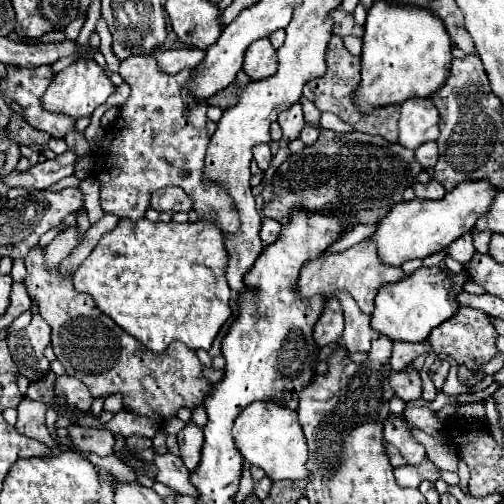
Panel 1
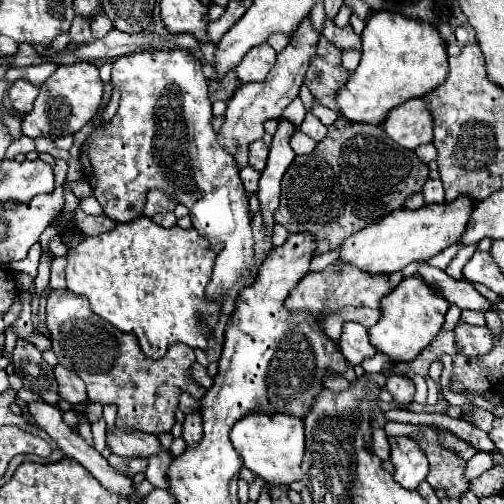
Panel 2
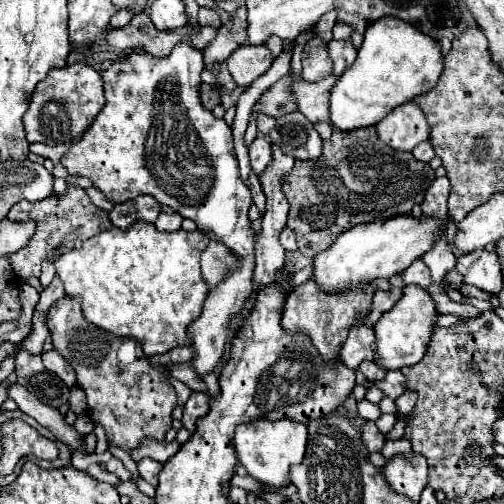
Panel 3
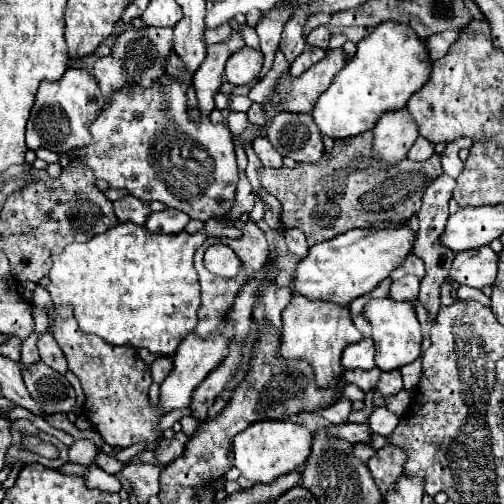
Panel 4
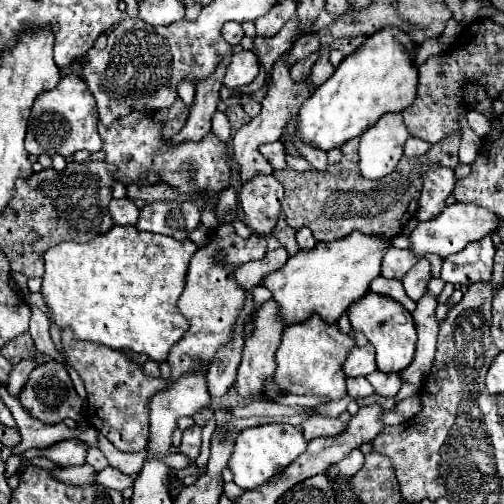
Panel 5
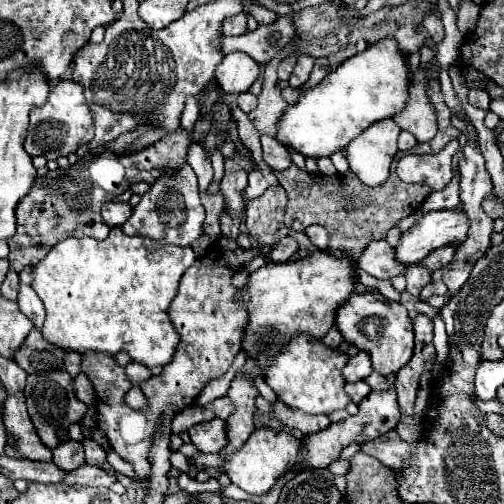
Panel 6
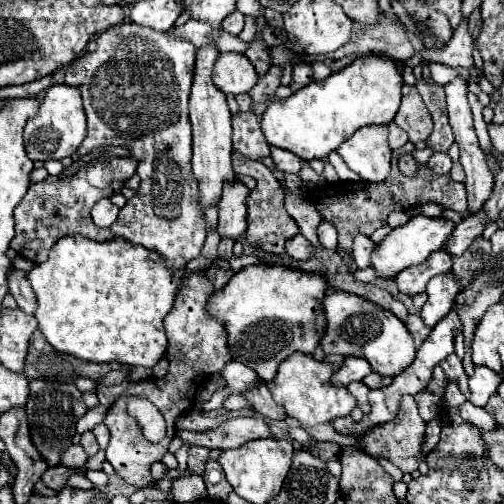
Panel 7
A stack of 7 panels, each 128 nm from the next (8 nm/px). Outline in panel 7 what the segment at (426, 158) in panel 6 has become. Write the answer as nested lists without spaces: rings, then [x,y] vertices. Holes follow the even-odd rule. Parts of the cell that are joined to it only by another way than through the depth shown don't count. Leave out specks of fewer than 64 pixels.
[[[434,152],[426,164],[428,164],[436,174],[448,174],[450,168],[452,168],[452,160],[450,160],[450,156],[448,156],[446,152]],[[411,154],[401,156],[398,161],[400,171],[408,177],[415,176],[420,165]]]

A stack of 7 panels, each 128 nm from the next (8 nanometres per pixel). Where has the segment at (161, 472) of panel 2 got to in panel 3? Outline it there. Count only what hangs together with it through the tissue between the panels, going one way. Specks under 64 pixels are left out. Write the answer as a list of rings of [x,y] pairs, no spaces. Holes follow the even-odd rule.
[[[142,458],[138,462],[138,472],[140,472],[140,478],[144,478],[150,486],[158,486],[158,474],[162,470],[162,464],[160,462],[154,462],[150,458]]]

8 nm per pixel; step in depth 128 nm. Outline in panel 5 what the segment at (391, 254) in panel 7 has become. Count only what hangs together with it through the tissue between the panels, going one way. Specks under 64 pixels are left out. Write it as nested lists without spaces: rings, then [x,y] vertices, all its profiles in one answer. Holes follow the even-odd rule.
[[[454,202],[446,206],[436,218],[428,222],[418,222],[418,226],[410,232],[410,252],[414,256],[424,256],[424,254],[438,254],[442,258],[460,252],[468,242],[480,240],[486,234],[492,234],[496,230],[496,216],[484,208],[476,208],[474,204],[460,204]]]

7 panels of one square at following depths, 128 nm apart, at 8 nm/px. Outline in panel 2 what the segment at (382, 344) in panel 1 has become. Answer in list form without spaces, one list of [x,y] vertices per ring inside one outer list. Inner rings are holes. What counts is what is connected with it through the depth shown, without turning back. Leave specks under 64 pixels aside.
[[[376,352],[372,358],[364,360],[362,368],[368,372],[368,374],[378,374],[378,372],[390,372],[392,368],[392,362],[386,358],[386,356],[380,356],[380,352]]]

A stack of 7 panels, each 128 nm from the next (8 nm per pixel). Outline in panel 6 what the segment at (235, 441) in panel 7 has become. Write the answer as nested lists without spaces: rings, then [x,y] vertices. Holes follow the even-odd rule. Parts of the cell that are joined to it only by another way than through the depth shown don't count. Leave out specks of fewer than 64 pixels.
[[[214,418],[210,422],[202,422],[202,424],[196,424],[188,430],[190,434],[190,440],[192,444],[208,454],[208,452],[220,452],[226,444],[228,444],[228,438],[226,438],[226,422],[222,418]]]

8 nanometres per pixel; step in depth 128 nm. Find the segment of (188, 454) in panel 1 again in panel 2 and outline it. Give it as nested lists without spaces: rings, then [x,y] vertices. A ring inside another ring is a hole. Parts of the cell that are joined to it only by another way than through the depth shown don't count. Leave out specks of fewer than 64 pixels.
[[[198,410],[186,414],[186,420],[184,420],[182,426],[184,426],[182,438],[186,440],[186,444],[200,442],[200,436],[202,436],[202,418],[200,418],[200,412]]]

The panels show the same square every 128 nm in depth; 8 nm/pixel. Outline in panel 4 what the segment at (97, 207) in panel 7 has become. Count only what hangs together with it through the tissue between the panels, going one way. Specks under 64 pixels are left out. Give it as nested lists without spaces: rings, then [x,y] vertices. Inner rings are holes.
[[[124,196],[114,202],[114,214],[120,222],[134,222],[138,226],[144,226],[150,208],[146,202],[134,198],[134,196]]]

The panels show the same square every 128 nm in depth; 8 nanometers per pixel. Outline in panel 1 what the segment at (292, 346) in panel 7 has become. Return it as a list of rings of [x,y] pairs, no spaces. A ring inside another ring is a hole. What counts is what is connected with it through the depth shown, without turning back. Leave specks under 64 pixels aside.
[[[480,180],[480,184],[460,184],[440,200],[420,200],[414,198],[410,202],[396,204],[384,220],[380,220],[374,234],[368,236],[370,242],[378,248],[378,258],[388,266],[402,266],[414,258],[426,258],[448,248],[462,234],[470,232],[476,220],[490,208],[492,204],[492,188],[488,188],[488,180]]]

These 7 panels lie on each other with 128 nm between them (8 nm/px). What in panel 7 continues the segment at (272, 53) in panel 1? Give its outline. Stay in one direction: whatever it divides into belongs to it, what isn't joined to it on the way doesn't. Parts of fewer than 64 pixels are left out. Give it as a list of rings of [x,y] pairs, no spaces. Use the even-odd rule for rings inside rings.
[[[236,52],[220,54],[212,70],[212,82],[224,94],[236,96],[248,92],[256,84],[256,80],[258,74],[250,64],[250,60],[244,54],[236,54]]]

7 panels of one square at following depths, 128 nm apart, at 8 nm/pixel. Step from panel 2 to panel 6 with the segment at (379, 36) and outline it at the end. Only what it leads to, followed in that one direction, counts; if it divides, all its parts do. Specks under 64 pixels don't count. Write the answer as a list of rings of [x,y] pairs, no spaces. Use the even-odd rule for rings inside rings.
[[[394,40],[370,44],[362,54],[356,54],[332,70],[318,86],[308,88],[294,104],[290,104],[276,124],[276,140],[306,158],[322,158],[342,152],[352,138],[364,132],[370,124],[392,118],[408,100],[410,72],[406,58],[396,48]]]

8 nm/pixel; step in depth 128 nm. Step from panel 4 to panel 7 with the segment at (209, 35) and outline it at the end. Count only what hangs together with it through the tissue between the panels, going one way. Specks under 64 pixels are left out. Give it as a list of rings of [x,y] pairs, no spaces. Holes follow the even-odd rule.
[[[236,10],[236,12],[232,12],[230,16],[226,16],[226,18],[224,18],[222,28],[224,28],[228,34],[238,36],[238,34],[242,32],[242,28],[244,28],[244,16],[242,16],[238,10]]]

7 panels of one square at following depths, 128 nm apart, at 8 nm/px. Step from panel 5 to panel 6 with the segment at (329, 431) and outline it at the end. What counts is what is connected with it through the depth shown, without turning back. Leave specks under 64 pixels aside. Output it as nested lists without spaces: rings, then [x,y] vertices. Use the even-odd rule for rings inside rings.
[[[272,402],[272,414],[280,420],[282,426],[294,428],[298,432],[302,432],[304,436],[320,432],[324,428],[330,426],[328,416],[308,416],[306,412],[300,412],[296,408],[288,408],[284,402]]]

